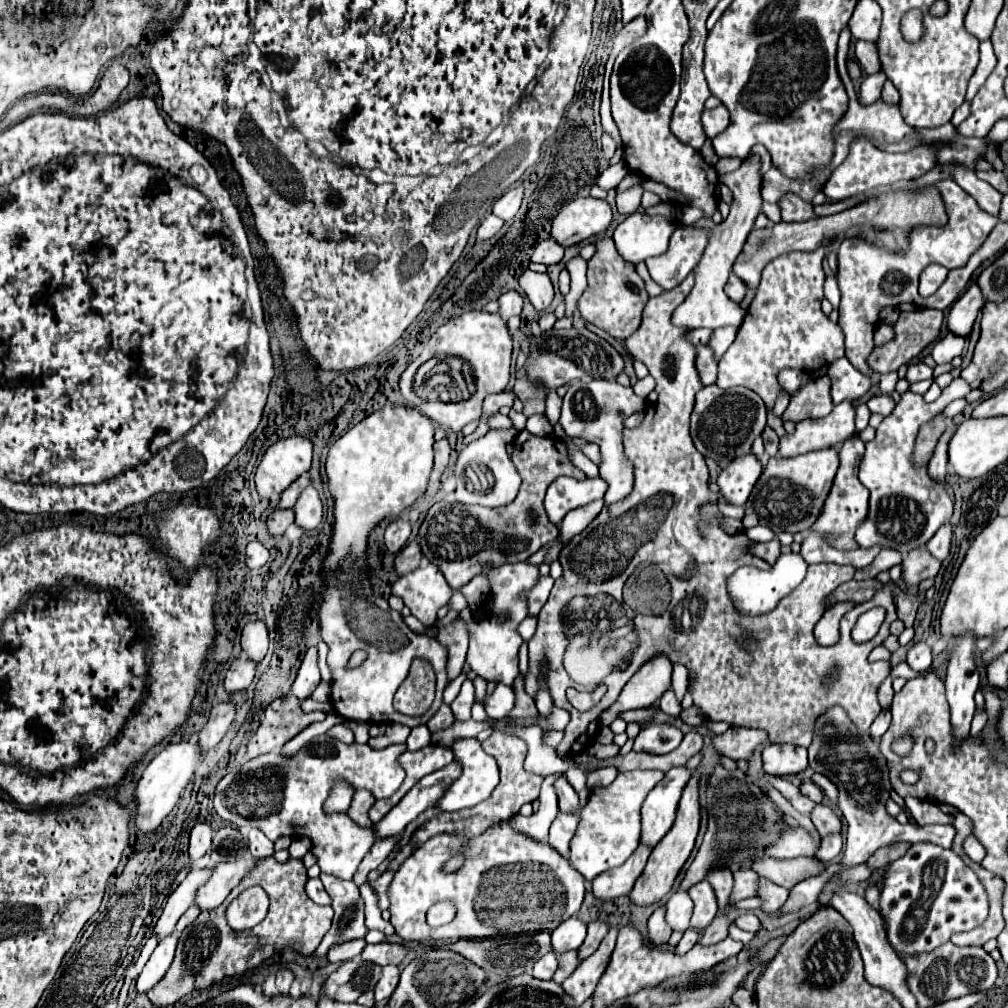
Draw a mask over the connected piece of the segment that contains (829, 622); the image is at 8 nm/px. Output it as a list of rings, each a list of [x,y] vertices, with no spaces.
[[[843,601],[843,603],[835,603],[835,607],[827,609],[825,615],[819,619],[819,623],[813,629],[815,641],[819,641],[819,645],[835,645],[840,637],[839,621],[853,607],[855,607],[855,603]]]

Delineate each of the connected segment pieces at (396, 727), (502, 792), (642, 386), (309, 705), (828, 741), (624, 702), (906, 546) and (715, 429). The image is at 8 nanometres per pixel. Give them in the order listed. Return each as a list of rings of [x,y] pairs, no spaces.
[[[387,723],[387,731],[385,735],[381,737],[375,737],[375,739],[369,739],[369,745],[375,747],[375,749],[381,749],[381,747],[387,747],[391,743],[403,743],[407,737],[409,737],[409,727],[407,725],[399,725],[399,723]]]
[[[491,733],[491,737],[487,741],[481,743],[483,751],[493,755],[497,765],[499,765],[499,773],[501,773],[501,781],[499,785],[493,789],[491,797],[485,799],[483,803],[471,807],[471,809],[465,809],[465,811],[455,811],[455,813],[441,813],[441,815],[435,815],[431,821],[427,821],[423,827],[419,827],[413,837],[411,837],[411,847],[419,847],[423,845],[429,837],[433,835],[439,835],[439,833],[461,833],[465,837],[477,837],[481,833],[485,833],[493,823],[497,821],[505,821],[505,819],[511,819],[519,813],[521,805],[523,803],[531,803],[533,799],[539,797],[539,789],[541,789],[541,783],[543,783],[543,775],[531,775],[529,771],[523,769],[523,761],[525,761],[527,755],[527,745],[523,740],[513,737],[513,735],[507,735],[507,733]]]
[[[648,375],[643,379],[639,379],[637,383],[635,383],[635,387],[633,387],[633,389],[635,389],[635,393],[637,393],[637,395],[641,395],[641,397],[647,397],[647,395],[649,395],[649,393],[655,389],[655,386],[655,380],[653,377],[651,377],[651,375]]]
[[[311,697],[302,701],[301,707],[305,712],[313,712],[313,711],[331,711],[331,705],[329,703],[319,703],[319,701],[315,701]]]
[[[835,705],[829,707],[815,721],[813,741],[809,745],[809,767],[817,773],[823,773],[829,781],[833,781],[839,789],[837,807],[847,819],[847,845],[843,853],[845,867],[855,867],[865,863],[879,847],[887,847],[899,841],[915,843],[921,839],[935,841],[937,845],[951,847],[955,839],[953,825],[933,825],[931,827],[913,827],[911,823],[901,825],[893,815],[887,813],[885,803],[891,797],[891,781],[887,761],[879,751],[879,741],[875,741],[869,733],[859,733],[855,723],[847,717],[847,713]]]
[[[653,657],[647,661],[647,665],[643,665],[643,669],[639,669],[631,681],[627,681],[619,699],[601,713],[601,723],[611,725],[629,709],[643,709],[657,703],[671,687],[671,673],[673,665],[667,661],[667,657]]]
[[[955,377],[951,385],[943,389],[941,397],[933,403],[925,403],[923,395],[907,391],[901,395],[897,411],[893,411],[891,417],[885,417],[883,423],[877,427],[875,439],[865,443],[867,449],[859,465],[859,481],[869,489],[871,499],[869,517],[857,529],[857,543],[861,547],[871,547],[879,543],[907,555],[907,551],[925,545],[935,535],[935,531],[945,521],[949,521],[953,514],[953,500],[947,495],[945,485],[931,481],[925,469],[915,469],[911,465],[911,453],[915,437],[919,433],[919,425],[935,417],[935,413],[943,411],[953,399],[967,397],[969,393],[971,387],[961,377]]]
[[[709,385],[697,393],[691,413],[691,439],[703,457],[717,461],[717,465],[725,469],[733,459],[751,453],[753,441],[763,433],[765,425],[767,409],[755,391],[747,387],[719,389],[717,385]]]

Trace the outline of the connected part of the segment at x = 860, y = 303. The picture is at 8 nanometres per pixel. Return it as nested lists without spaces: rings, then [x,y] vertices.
[[[945,179],[939,181],[935,187],[943,195],[949,221],[943,227],[913,229],[907,237],[909,245],[905,251],[893,253],[861,237],[845,237],[839,245],[839,273],[836,273],[836,277],[841,289],[839,325],[845,333],[845,357],[853,367],[857,367],[861,373],[867,373],[869,377],[874,372],[867,363],[867,357],[875,347],[873,331],[875,323],[879,321],[879,311],[883,307],[899,307],[903,303],[919,305],[919,301],[923,301],[923,297],[917,293],[921,271],[931,263],[939,263],[947,269],[959,269],[967,265],[969,257],[983,245],[991,229],[999,223],[999,217],[983,211],[977,205],[977,201],[971,195],[967,195],[955,181]]]

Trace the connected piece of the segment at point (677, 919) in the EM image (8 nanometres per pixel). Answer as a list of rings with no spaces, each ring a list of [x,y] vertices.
[[[675,891],[667,903],[665,903],[665,921],[667,925],[673,929],[673,931],[687,931],[691,925],[689,925],[689,919],[691,919],[691,899],[687,897],[685,891]]]

